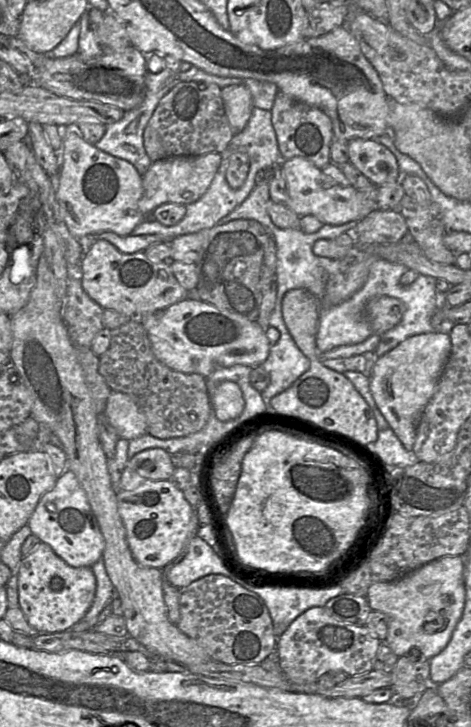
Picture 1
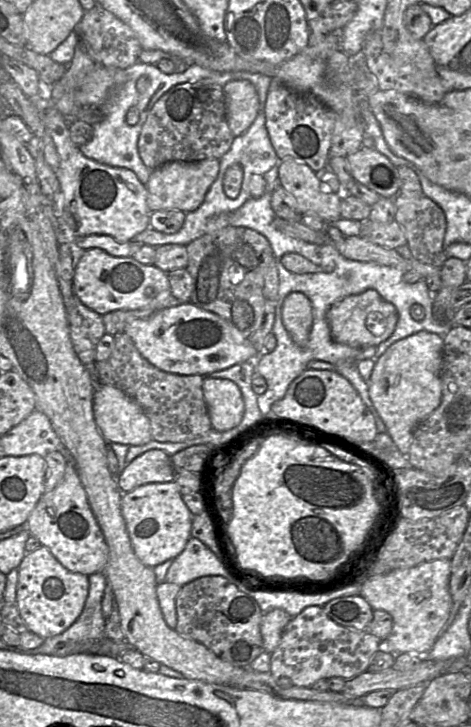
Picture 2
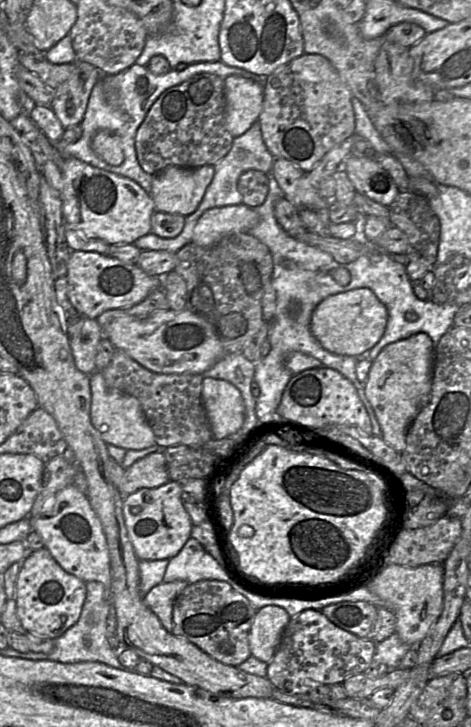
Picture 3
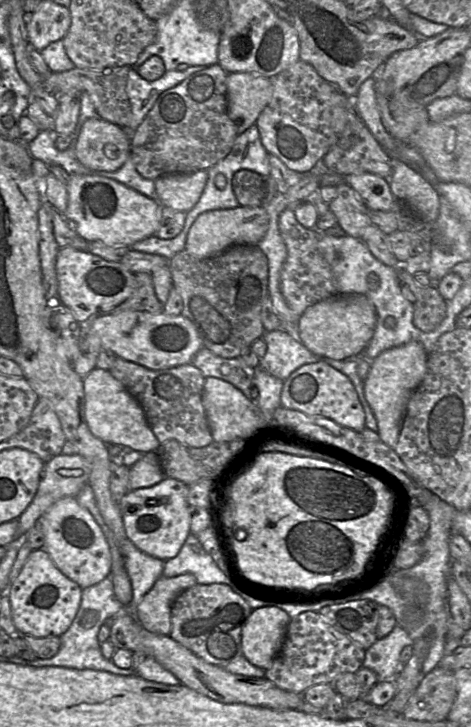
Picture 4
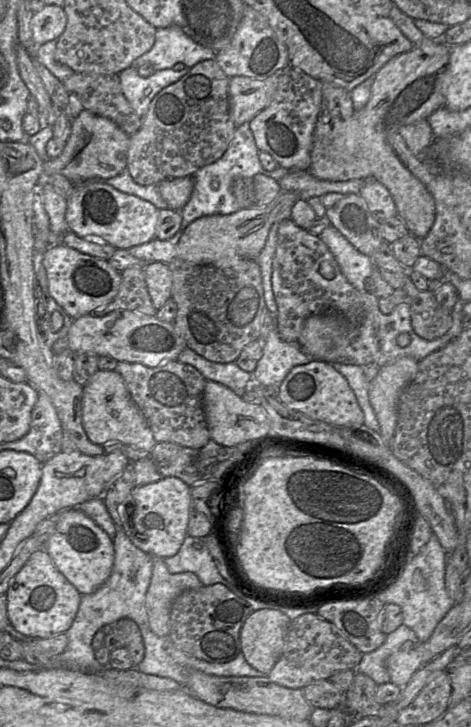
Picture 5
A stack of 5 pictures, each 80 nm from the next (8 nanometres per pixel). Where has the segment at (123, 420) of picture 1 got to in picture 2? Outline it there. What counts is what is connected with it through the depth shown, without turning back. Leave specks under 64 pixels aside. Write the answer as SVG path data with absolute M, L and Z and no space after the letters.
M106 384L95 387L93 414L96 425L108 443L139 446L152 440L150 422L141 406L123 391Z

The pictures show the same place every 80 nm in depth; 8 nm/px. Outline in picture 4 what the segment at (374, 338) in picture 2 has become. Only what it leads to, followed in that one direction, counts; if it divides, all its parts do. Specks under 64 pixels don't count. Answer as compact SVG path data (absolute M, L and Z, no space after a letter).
M342 294L319 301L300 316L299 341L320 358L359 357L370 343L377 322L375 307L362 294Z

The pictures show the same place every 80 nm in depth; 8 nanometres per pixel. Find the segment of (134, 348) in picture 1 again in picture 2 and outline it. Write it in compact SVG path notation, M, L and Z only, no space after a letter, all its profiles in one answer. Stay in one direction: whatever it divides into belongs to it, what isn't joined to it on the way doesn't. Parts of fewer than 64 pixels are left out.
M125 332L117 333L113 338L110 357L105 361L95 361L98 383L113 386L136 400L149 419L152 440L179 443L203 436L212 429L203 395L204 376L164 372L139 353Z

